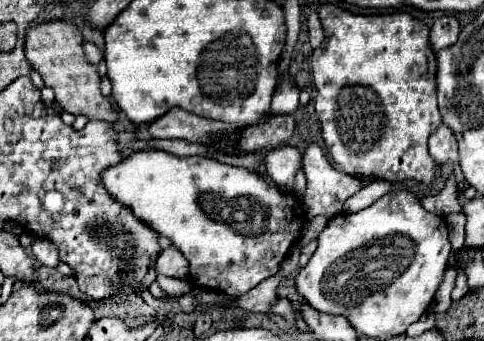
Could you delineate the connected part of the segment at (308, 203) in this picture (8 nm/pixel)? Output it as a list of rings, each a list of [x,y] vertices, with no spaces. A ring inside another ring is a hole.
[[[310,144],[308,150],[304,152],[304,174],[306,174],[306,180],[308,180],[308,190],[306,190],[304,198],[302,198],[302,208],[304,208],[308,218],[314,218],[318,214],[322,214],[326,218],[342,214],[344,202],[352,194],[362,190],[362,182],[358,178],[348,176],[344,172],[338,172],[336,168],[330,166],[330,162],[326,160],[326,156],[324,156],[324,152],[322,152],[322,148],[318,144]]]

